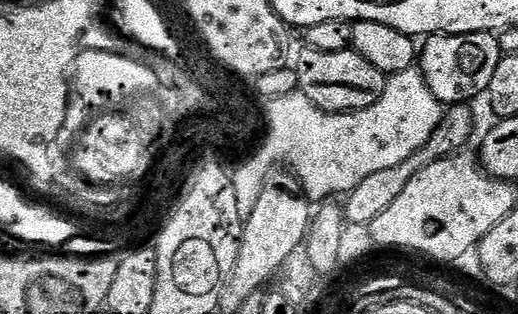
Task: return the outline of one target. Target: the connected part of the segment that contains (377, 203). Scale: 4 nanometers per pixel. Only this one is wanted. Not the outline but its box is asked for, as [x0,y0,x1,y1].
[344,103,474,225]

